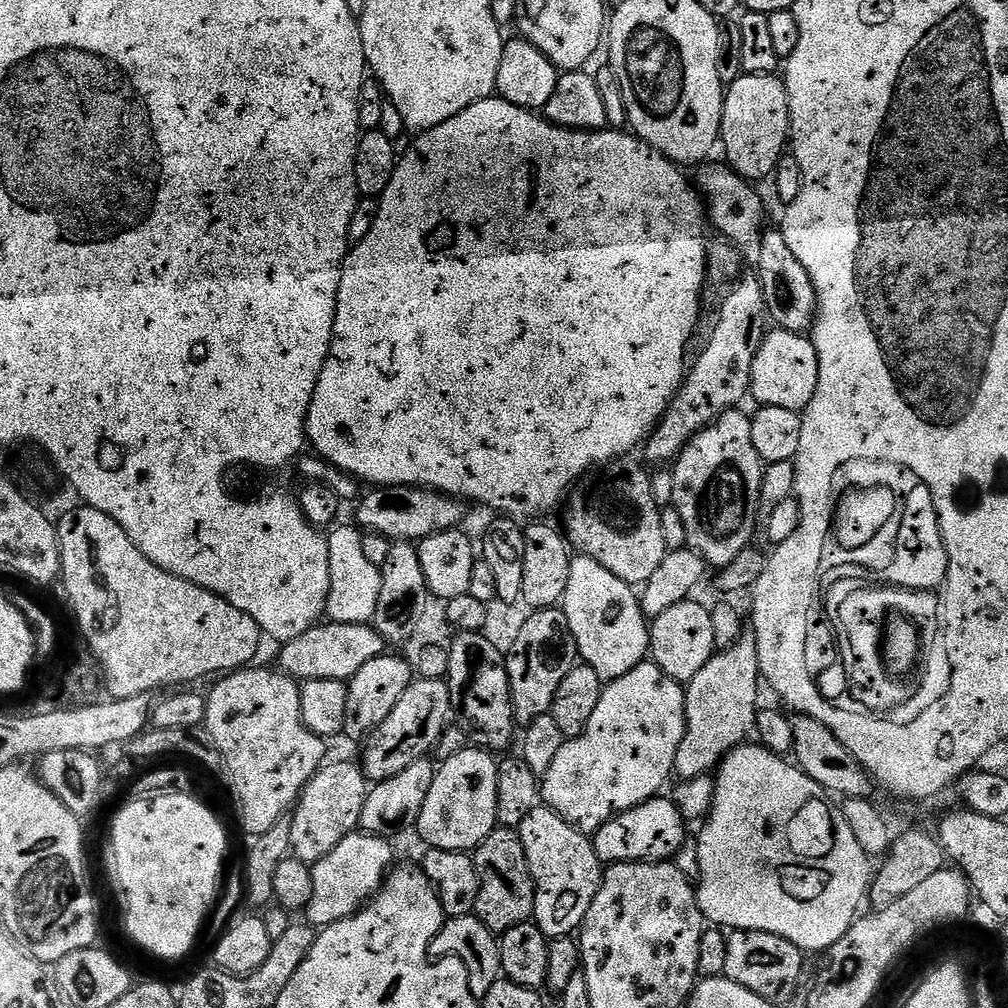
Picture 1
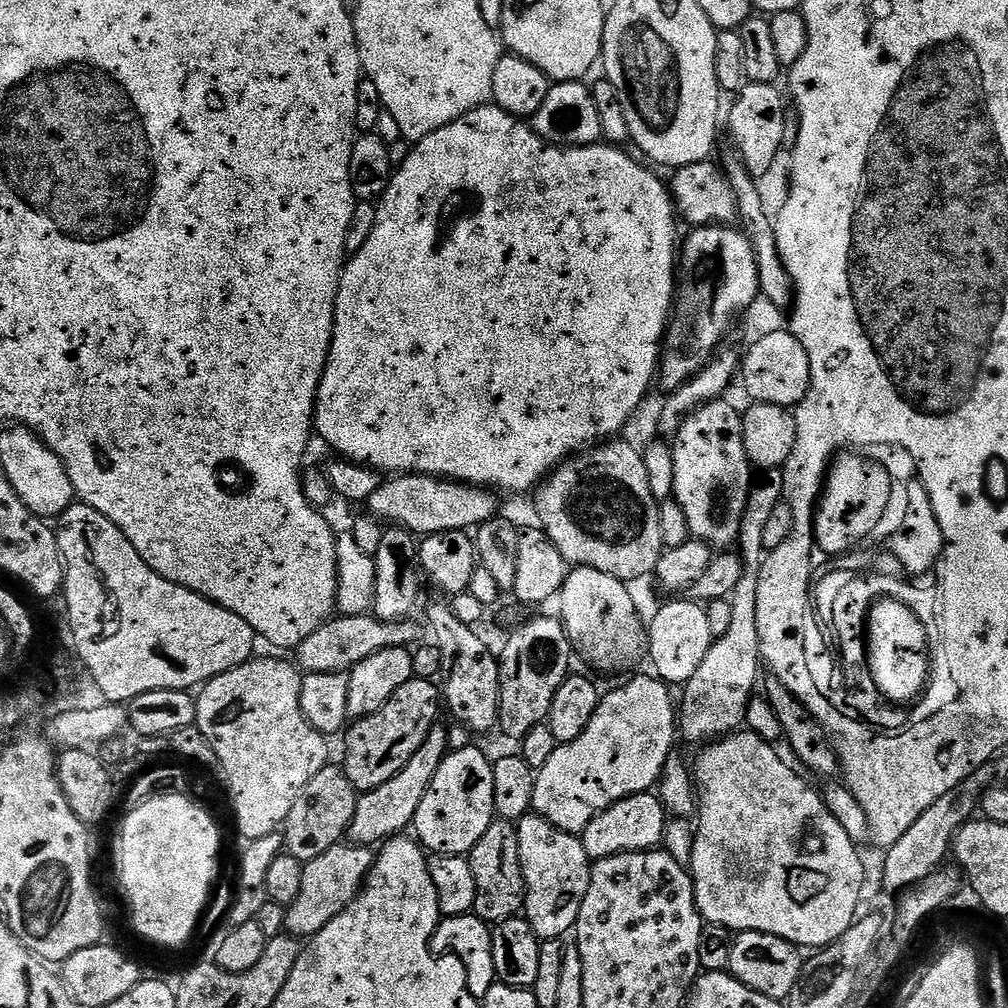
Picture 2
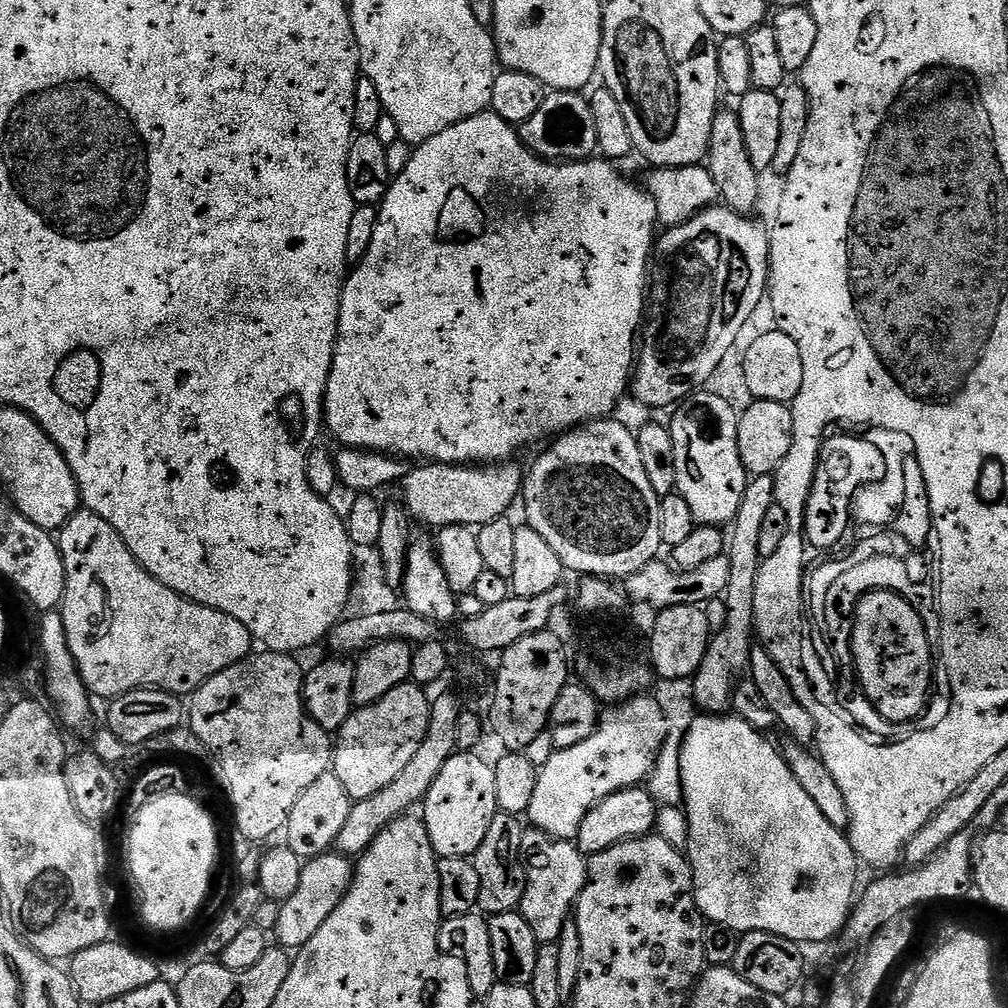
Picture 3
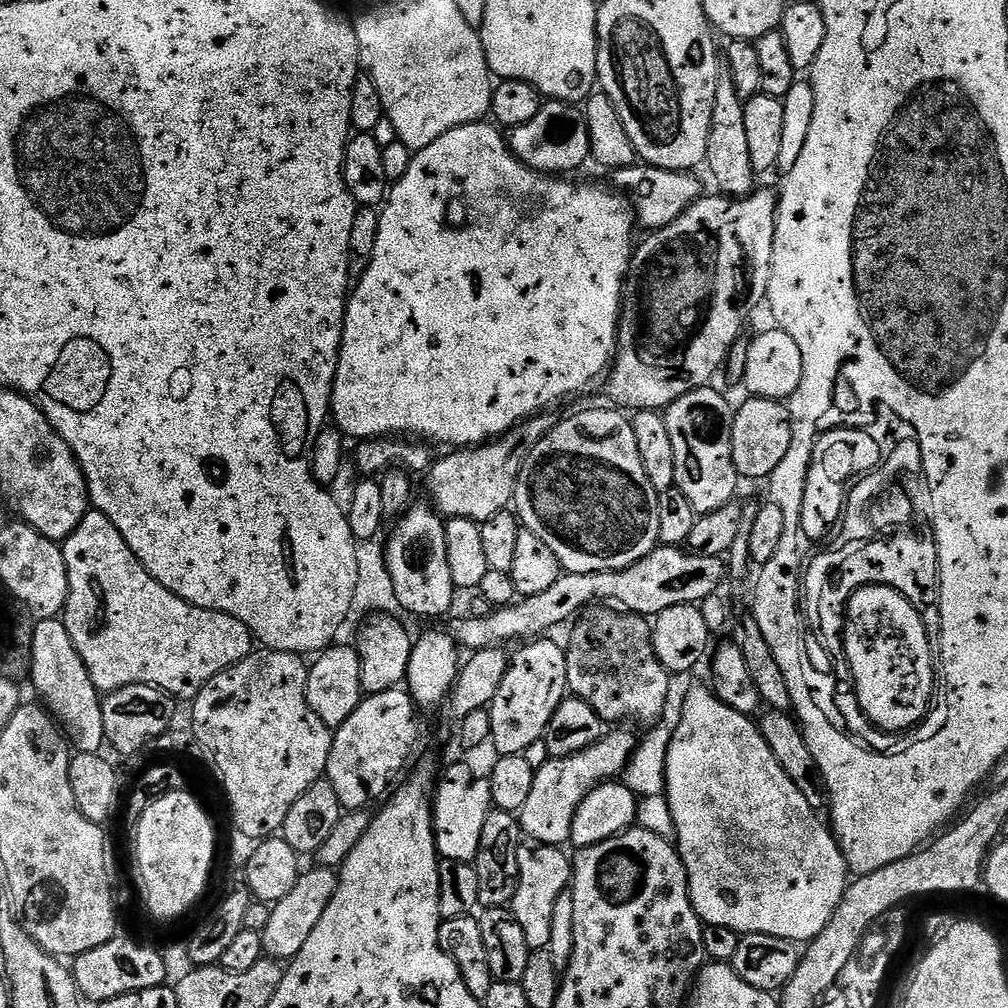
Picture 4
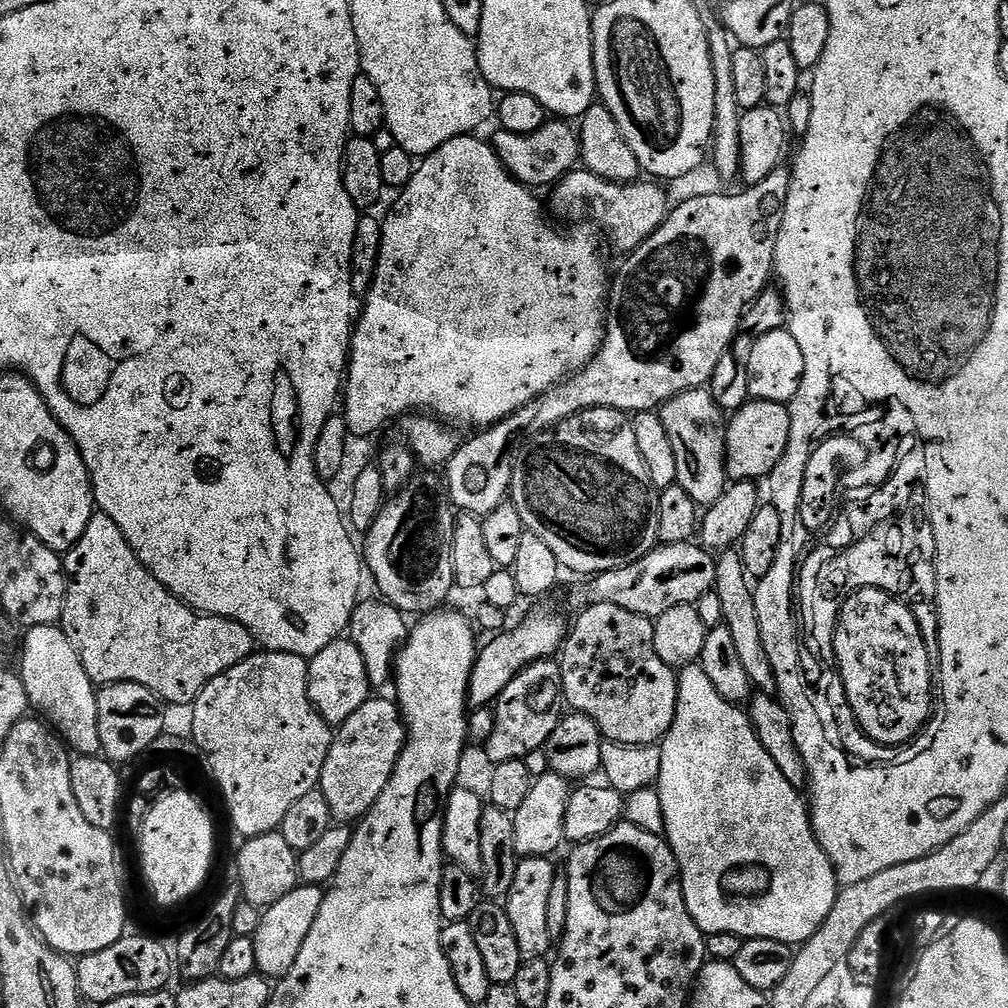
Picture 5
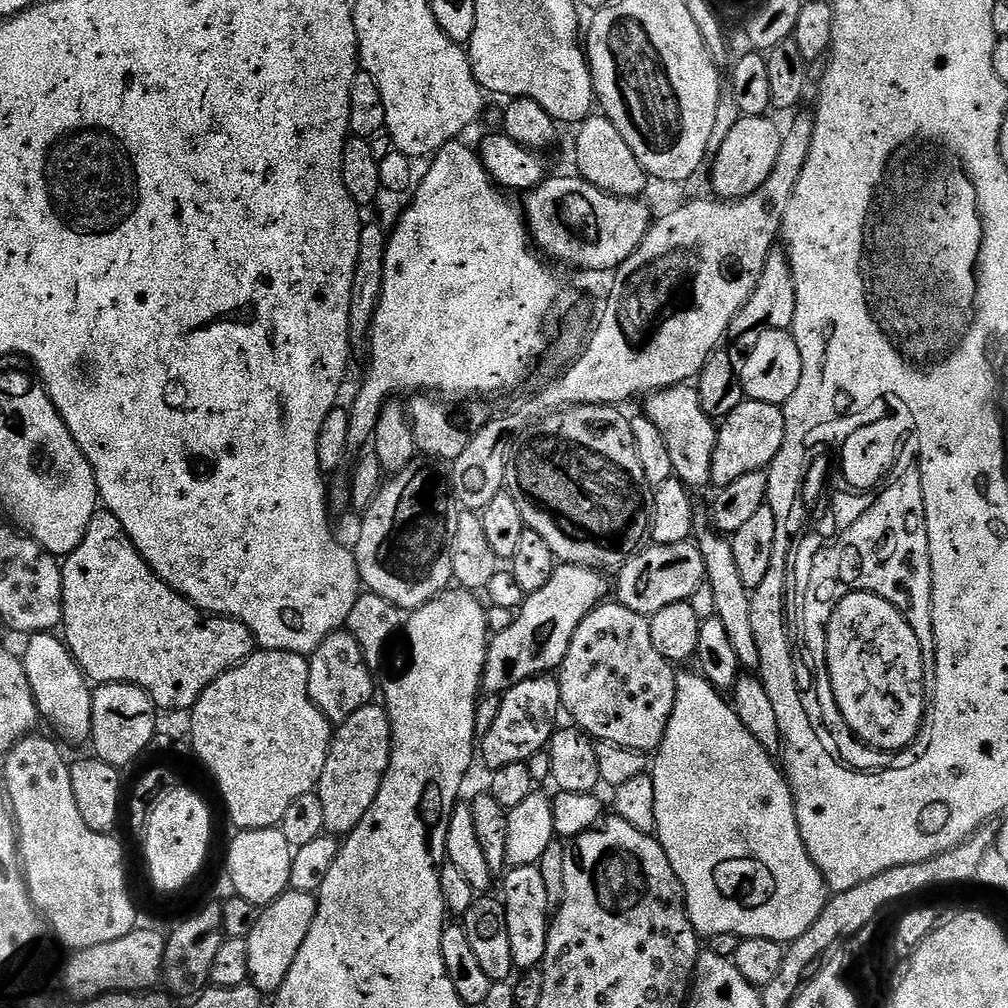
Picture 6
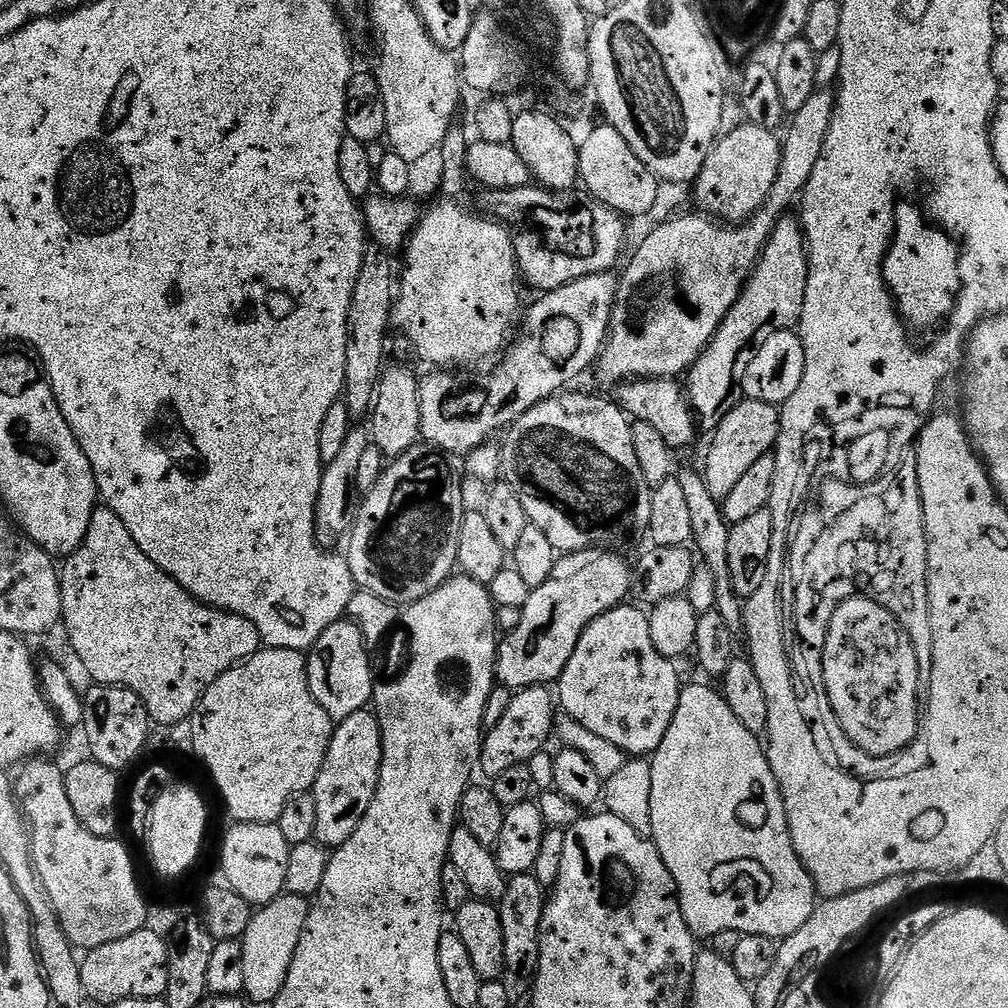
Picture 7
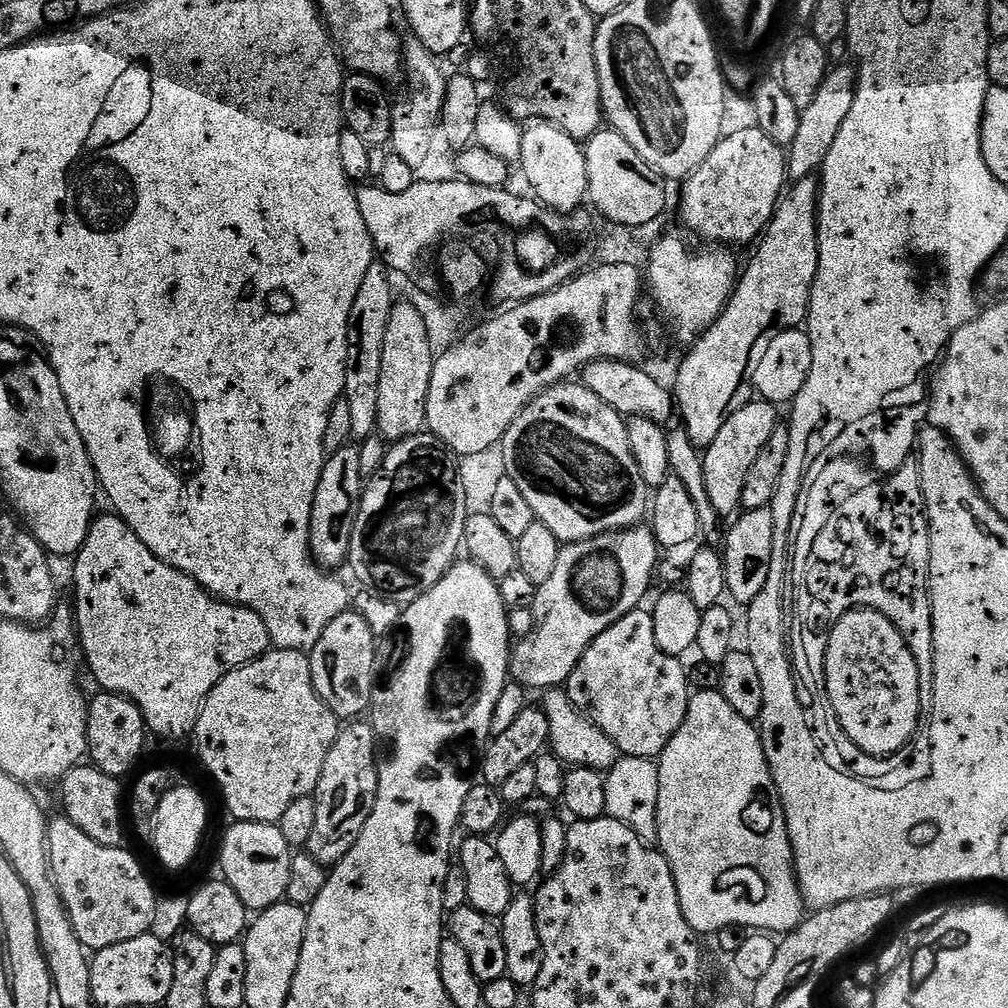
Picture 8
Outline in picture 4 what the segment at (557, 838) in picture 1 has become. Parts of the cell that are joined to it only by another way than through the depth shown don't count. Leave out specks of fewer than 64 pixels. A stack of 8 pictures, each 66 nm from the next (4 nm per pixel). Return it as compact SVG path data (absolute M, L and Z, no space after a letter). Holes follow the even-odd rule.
M538 843L522 846L518 850L518 886L510 910L518 926L522 926L529 948L533 950L547 949L554 904L560 894L569 891L572 882L572 861L569 853L564 851L560 846Z

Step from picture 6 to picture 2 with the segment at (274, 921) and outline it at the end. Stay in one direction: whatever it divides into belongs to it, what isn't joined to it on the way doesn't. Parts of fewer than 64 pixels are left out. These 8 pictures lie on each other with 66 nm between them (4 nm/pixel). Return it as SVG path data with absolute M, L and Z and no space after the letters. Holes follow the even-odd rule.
M341 842L326 850L326 854L318 854L318 858L307 861L302 874L302 890L298 890L298 898L286 908L285 929L297 938L317 936L328 923L338 918L338 914L342 914L342 910L356 901L368 878L373 859L371 847Z

